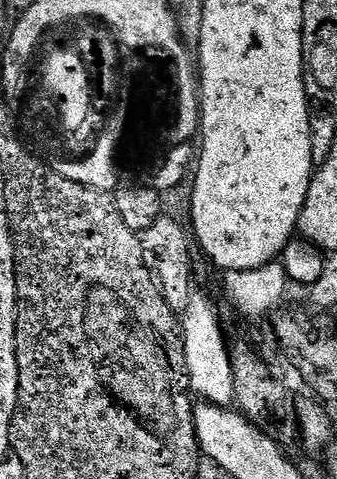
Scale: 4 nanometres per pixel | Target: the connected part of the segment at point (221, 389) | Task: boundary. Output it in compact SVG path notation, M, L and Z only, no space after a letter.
M195 294L183 313L183 335L185 337L185 357L192 391L202 401L210 404L229 406L233 398L233 370L229 357L229 344L221 333L221 320L207 297Z

